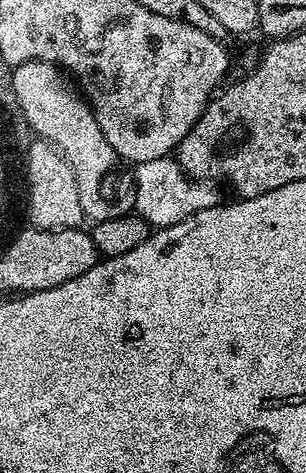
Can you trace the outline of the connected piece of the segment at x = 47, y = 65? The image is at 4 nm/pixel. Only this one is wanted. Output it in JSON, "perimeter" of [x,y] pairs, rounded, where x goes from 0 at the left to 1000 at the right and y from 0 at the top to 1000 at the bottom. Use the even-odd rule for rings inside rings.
{"perimeter":[[[75,131],[52,144],[62,150],[52,156],[52,192],[82,241],[92,241],[131,281],[170,292],[170,302],[229,347],[242,381],[255,381],[255,423],[268,423],[278,463],[317,471],[422,450],[422,429],[415,436],[399,421],[363,419],[340,404],[353,366],[386,349],[373,313],[359,313],[346,288],[333,288],[333,271],[320,271],[301,226],[252,197],[239,175],[203,154],[199,142],[167,131]]]}

